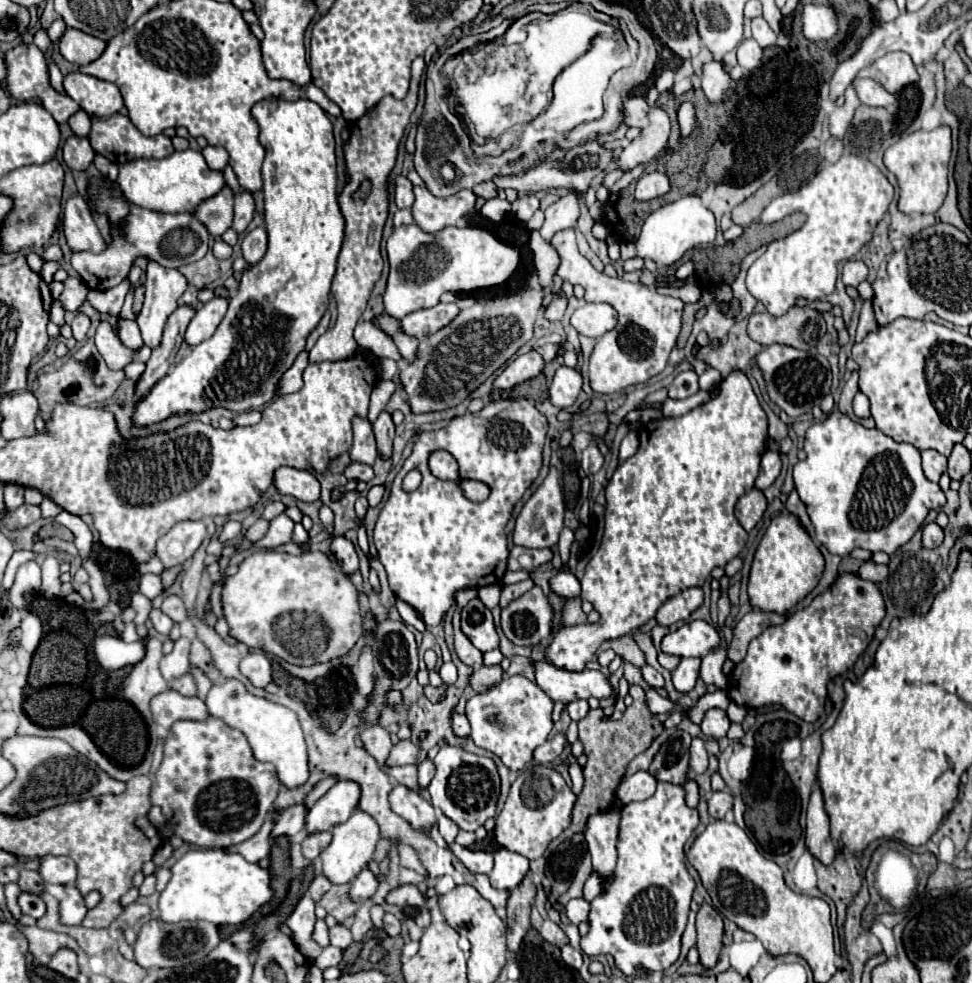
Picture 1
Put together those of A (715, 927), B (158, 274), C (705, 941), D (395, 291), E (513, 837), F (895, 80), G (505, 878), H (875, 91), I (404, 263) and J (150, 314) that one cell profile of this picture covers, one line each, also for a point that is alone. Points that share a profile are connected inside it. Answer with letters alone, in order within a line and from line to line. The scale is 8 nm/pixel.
A C
B J
D I
E
F
G
H

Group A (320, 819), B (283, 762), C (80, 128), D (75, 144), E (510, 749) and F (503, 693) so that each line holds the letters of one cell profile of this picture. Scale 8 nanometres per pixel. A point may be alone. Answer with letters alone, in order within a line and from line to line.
A
B
C
D
E F

